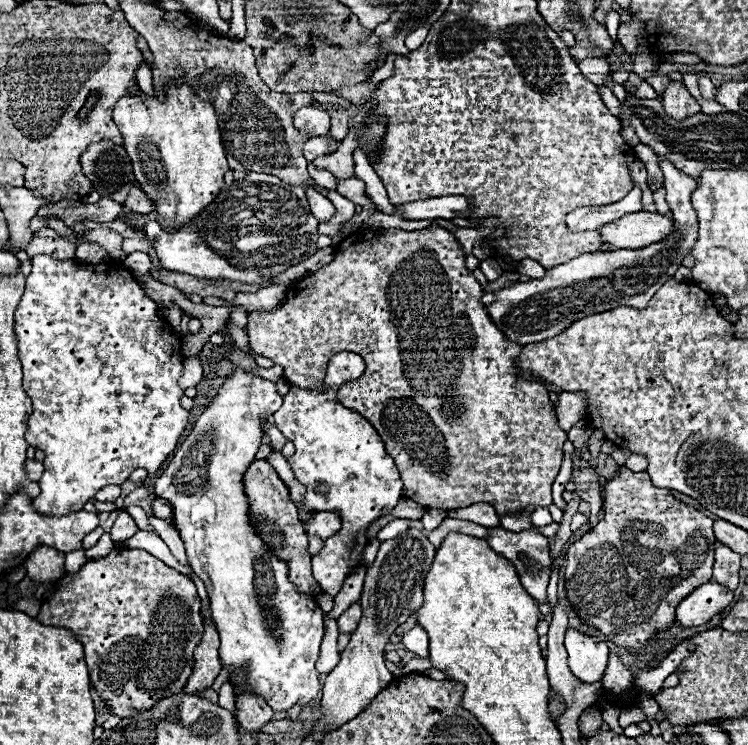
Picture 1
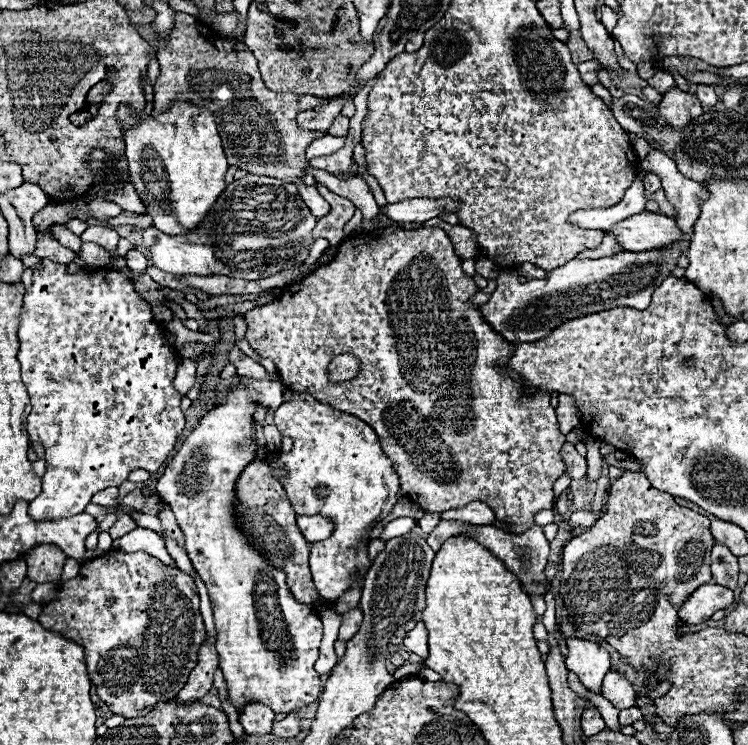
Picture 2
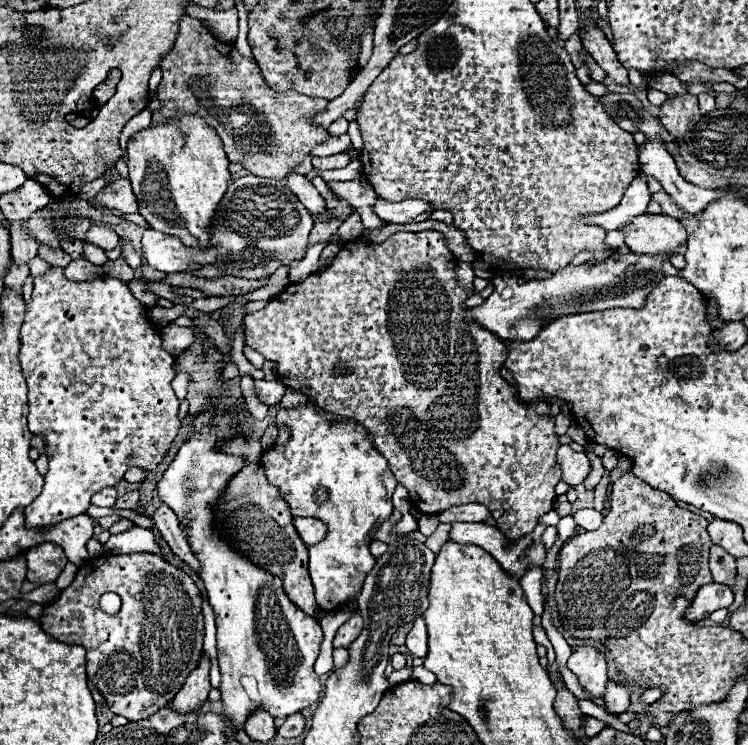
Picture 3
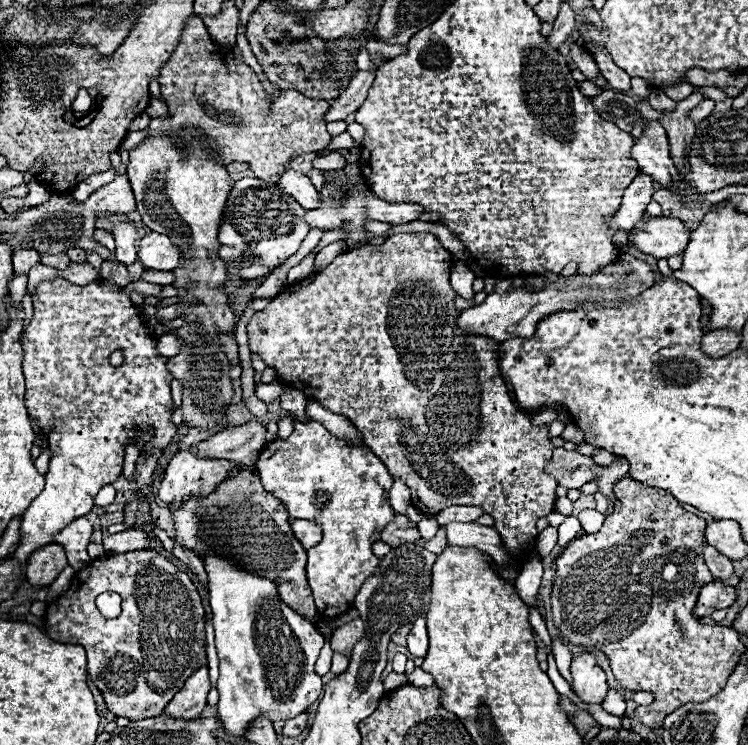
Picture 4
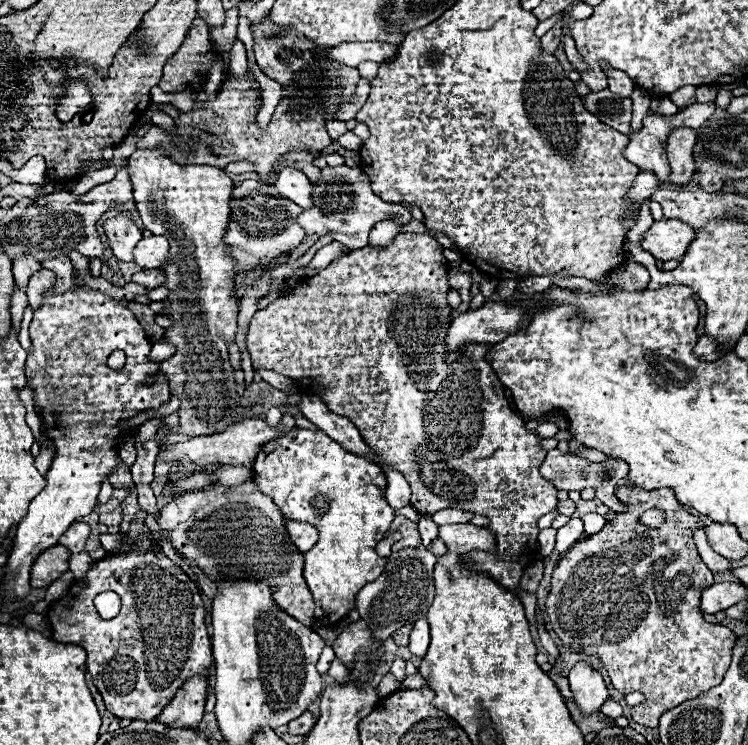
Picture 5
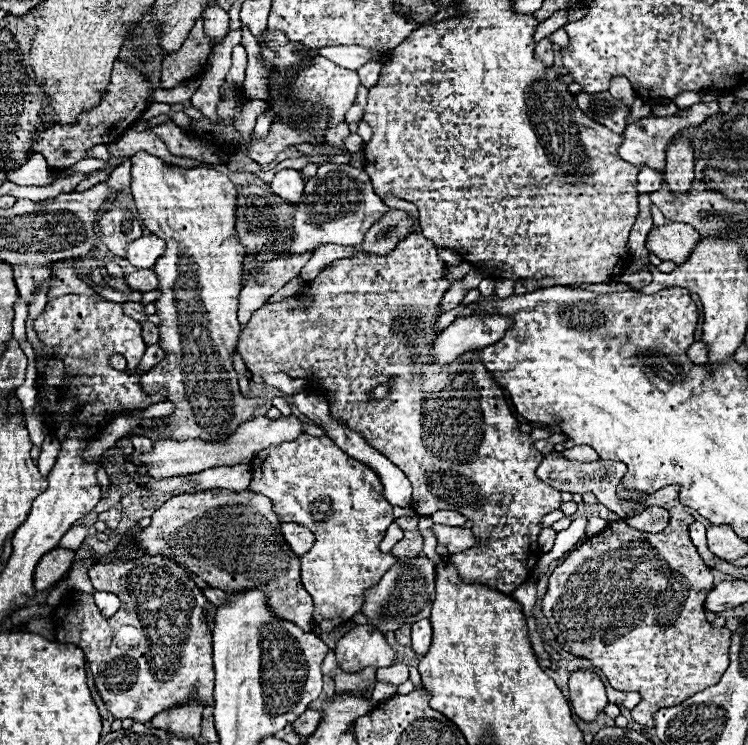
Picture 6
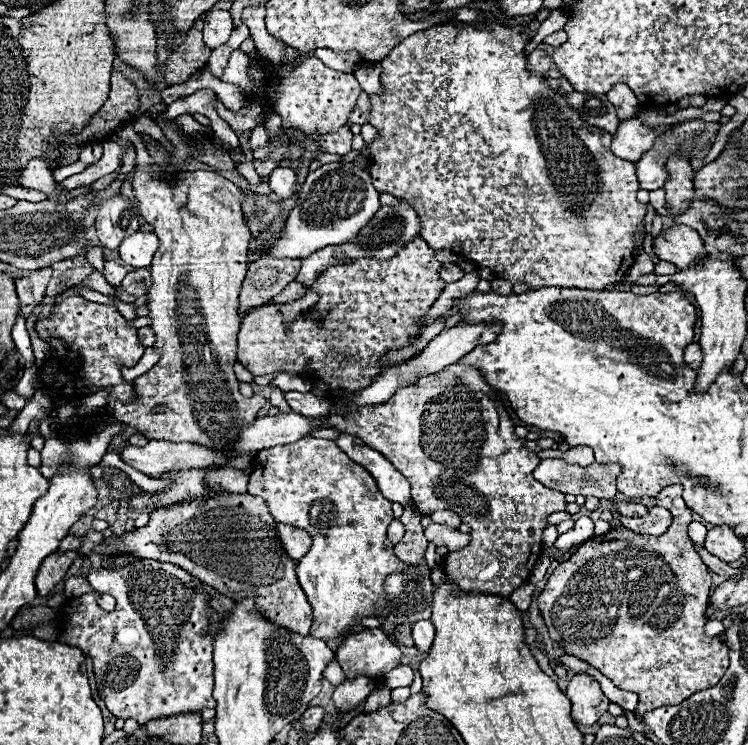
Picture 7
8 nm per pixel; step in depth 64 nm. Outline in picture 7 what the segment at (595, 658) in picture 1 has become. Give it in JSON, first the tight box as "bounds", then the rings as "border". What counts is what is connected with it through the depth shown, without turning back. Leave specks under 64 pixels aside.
{"bounds":[566,674,610,726],"border":[[[574,674],[568,682],[566,696],[572,702],[572,718],[586,726],[594,724],[610,704],[610,700],[602,694],[600,684],[588,674]]]}

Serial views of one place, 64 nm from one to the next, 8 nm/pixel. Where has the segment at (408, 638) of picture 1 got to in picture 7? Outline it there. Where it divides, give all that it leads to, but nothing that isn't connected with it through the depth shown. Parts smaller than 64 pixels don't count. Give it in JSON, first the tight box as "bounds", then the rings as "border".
{"bounds":[412,620,434,652],"border":[[[420,620],[412,626],[412,638],[414,638],[414,646],[420,652],[428,652],[432,642],[434,642],[434,626],[430,620]]]}

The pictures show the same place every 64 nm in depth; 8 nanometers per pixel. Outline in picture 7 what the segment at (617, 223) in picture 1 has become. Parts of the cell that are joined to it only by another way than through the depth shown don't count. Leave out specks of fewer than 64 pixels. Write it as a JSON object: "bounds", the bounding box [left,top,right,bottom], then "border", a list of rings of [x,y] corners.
{"bounds":[654,224,704,268],"border":[[[674,224],[672,228],[664,228],[654,240],[654,254],[660,260],[672,262],[676,268],[688,268],[690,264],[698,262],[704,252],[704,242],[700,240],[698,232],[684,224]]]}

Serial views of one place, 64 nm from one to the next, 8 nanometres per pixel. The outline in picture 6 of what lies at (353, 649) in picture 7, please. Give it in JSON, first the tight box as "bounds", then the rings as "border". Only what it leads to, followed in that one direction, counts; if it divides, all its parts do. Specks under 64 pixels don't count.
{"bounds":[334,624,394,674],"border":[[[356,624],[350,632],[346,632],[338,640],[334,652],[338,666],[352,674],[366,666],[386,668],[394,664],[394,650],[386,644],[386,638],[368,624]]]}

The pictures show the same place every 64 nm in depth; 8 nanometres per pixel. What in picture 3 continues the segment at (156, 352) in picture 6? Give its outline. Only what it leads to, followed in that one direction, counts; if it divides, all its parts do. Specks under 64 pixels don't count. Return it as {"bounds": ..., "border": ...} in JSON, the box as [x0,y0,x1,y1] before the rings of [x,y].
{"bounds":[162,324,206,356],"border":[[[168,324],[162,330],[162,346],[166,348],[166,352],[170,352],[172,356],[178,356],[184,348],[188,348],[195,340],[206,340],[204,334],[194,334],[190,328],[186,326],[178,326],[178,324]]]}

